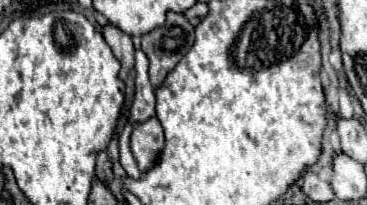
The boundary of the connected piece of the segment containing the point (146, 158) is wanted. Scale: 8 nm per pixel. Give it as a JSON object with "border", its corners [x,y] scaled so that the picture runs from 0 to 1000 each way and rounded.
{"border":[[[409,571],[403,590],[371,610],[371,629],[360,639],[354,727],[387,844],[398,844],[425,795],[441,717],[447,717],[447,639],[425,571]]]}

